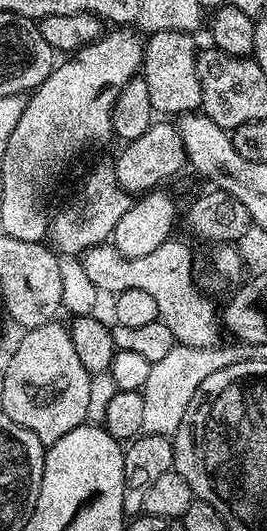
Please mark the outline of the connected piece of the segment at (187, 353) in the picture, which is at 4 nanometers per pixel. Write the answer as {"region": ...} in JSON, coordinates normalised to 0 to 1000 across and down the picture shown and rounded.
{"region":[[[884,640],[850,646],[779,657],[727,657],[715,652],[659,648],[610,676],[566,684],[554,710],[528,733],[539,753],[528,798],[536,815],[633,823],[667,810],[674,791],[685,789],[689,776],[700,774],[704,761],[749,723],[801,701],[906,680],[910,667],[899,665],[918,663],[918,650]]]}

